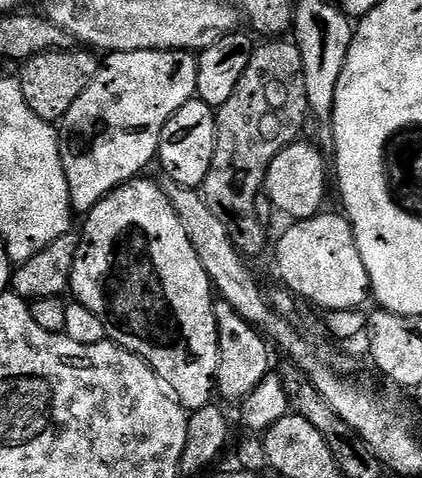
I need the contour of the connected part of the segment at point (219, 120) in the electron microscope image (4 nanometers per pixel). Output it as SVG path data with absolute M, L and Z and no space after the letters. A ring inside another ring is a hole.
M268 39L263 43L265 45L257 44L253 48L250 55L250 64L246 67L246 71L242 75L242 79L238 79L238 87L234 87L234 95L230 95L230 99L226 99L226 103L222 103L216 109L216 146L214 147L214 159L210 163L210 171L206 175L202 186L204 194L204 202L206 207L210 207L210 211L214 211L214 215L226 226L226 231L230 231L230 239L236 245L237 249L244 254L245 258L253 259L264 249L264 244L268 241L269 230L258 221L258 216L254 211L254 197L262 193L264 188L264 180L268 174L270 163L274 163L274 159L279 155L287 145L293 145L294 142L301 136L300 133L304 129L304 120L309 120L310 114L308 112L308 100L306 99L306 79L302 71L302 55L298 51L298 47L291 40L288 39Z

